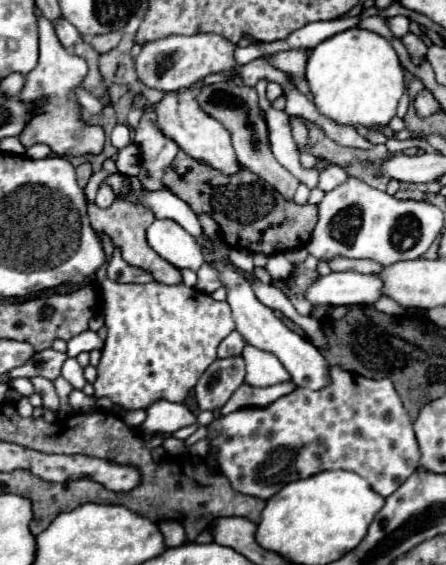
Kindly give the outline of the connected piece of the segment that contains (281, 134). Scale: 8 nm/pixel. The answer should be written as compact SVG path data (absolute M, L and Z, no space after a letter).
M260 81L256 85L258 97L260 97L260 107L266 113L266 123L268 123L268 137L270 137L270 149L278 163L286 167L296 179L306 183L310 189L318 185L319 171L316 169L302 169L300 165L300 147L296 145L290 129L290 119L284 111L278 111L272 107L272 103L266 97L266 87L268 81Z

